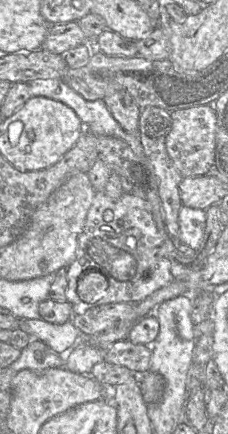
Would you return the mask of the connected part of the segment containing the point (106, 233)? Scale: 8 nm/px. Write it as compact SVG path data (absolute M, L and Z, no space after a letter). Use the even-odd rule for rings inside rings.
M104 191L96 192L92 205L87 213L84 229L79 235L75 260L67 267L68 287L66 300L71 305L73 315L81 315L92 309L109 303L137 303L154 291L168 285L174 280L170 271L170 262L162 256L163 236L159 232L150 205L143 199L123 193L120 198L113 200ZM99 271L108 280L105 296L99 301L89 304L82 301L77 294L77 285L86 274Z

